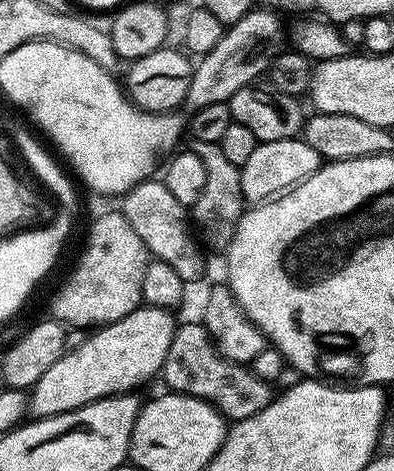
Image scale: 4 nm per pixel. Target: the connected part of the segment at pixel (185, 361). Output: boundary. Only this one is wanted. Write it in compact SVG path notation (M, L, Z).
M203 322L181 323L177 327L174 338L170 342L170 350L166 350L166 362L162 369L163 380L165 389L181 392L184 396L202 398L207 404L213 404L228 422L250 418L250 414L258 414L258 410L266 410L266 406L274 398L273 385L269 381L258 378L258 374L254 374L247 363L226 358L216 349L216 343L212 341L212 336Z

